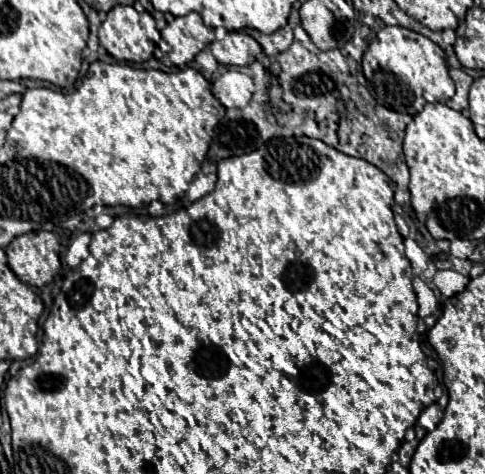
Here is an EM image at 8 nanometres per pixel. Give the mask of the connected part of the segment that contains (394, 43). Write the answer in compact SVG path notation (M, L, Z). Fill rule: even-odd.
M385 26L371 40L369 54L379 62L379 70L373 78L373 92L381 106L415 116L427 102L447 102L455 94L455 84L447 70L445 52L423 34L403 26Z

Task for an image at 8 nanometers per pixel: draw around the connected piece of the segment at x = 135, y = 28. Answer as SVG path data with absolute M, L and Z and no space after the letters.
M117 5L105 18L99 28L99 42L105 50L123 62L145 62L149 58L162 59L163 53L158 47L161 33L156 26L154 18L146 11L137 12L131 5Z

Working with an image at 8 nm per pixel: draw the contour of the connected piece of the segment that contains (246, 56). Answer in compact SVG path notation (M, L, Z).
M229 32L221 42L215 40L209 48L217 62L229 66L247 66L257 60L259 52L263 52L259 42L245 32Z

